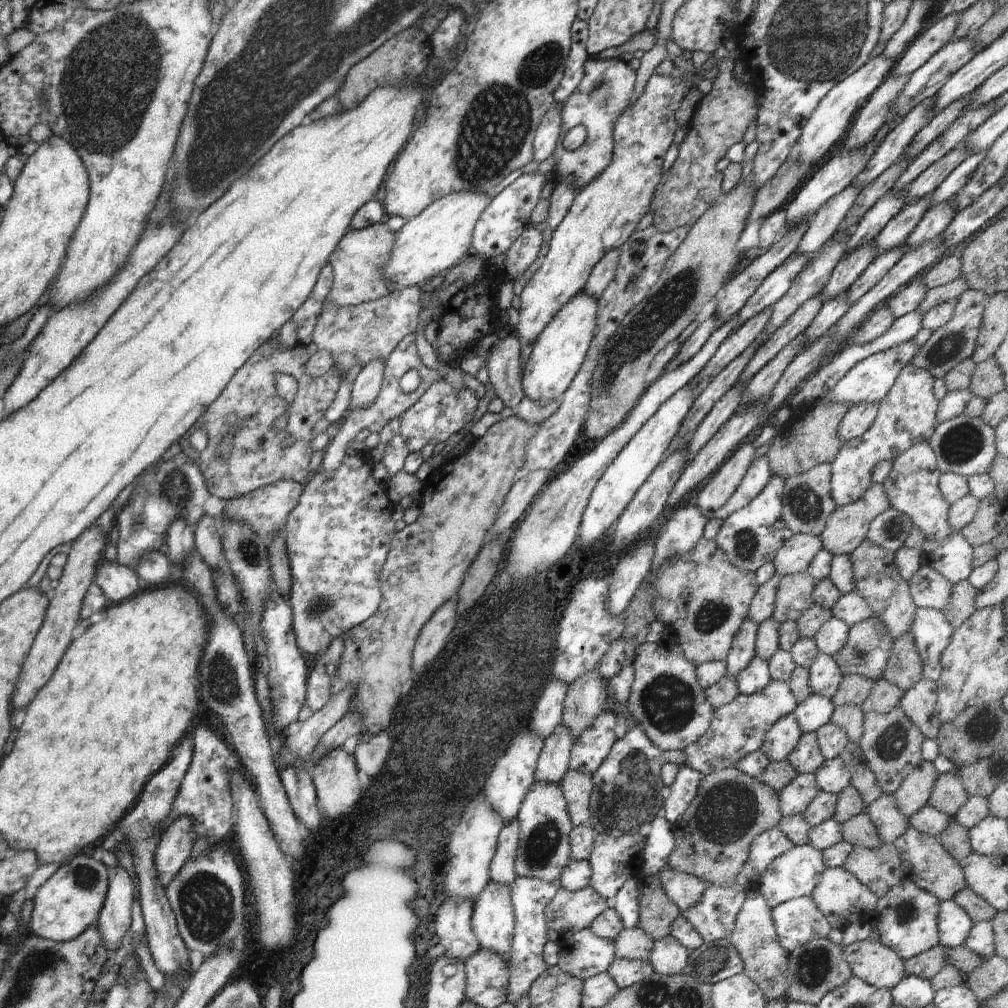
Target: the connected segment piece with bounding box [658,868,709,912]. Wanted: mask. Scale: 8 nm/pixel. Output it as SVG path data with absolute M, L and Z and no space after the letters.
M664 868L659 873L664 892L671 898L671 901L678 907L680 912L686 912L688 908L696 906L702 898L705 890L708 890L709 884L700 878L683 872L676 872Z

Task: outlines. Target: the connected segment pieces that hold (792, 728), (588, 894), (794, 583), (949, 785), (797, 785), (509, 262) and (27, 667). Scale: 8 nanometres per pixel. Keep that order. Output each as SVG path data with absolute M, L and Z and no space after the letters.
M793 713L786 714L778 722L772 724L772 728L766 733L760 750L771 761L787 760L789 754L796 748L802 735L802 729L795 715Z
M560 886L544 910L548 940L558 941L563 935L590 928L592 921L610 906L611 903L590 887L569 891Z
M807 571L781 577L771 618L780 624L797 621L814 603L813 592L816 583L815 578Z
M955 772L942 773L938 774L938 778L932 786L932 794L930 794L927 804L940 810L942 814L954 817L960 807L964 806L968 797L969 794L962 786L960 775Z
M797 773L796 778L778 792L780 812L783 816L802 815L818 793L815 774Z
M534 226L526 227L524 232L514 240L512 246L505 252L506 260L504 260L510 280L522 272L529 271L530 265L540 252L542 241L540 230L536 230Z
M97 524L92 525L73 542L66 564L64 565L60 584L54 588L47 597L49 597L48 610L44 617L44 622L32 643L26 662L20 670L20 676L17 678L17 686L12 692L10 710L25 709L40 689L48 684L52 678L56 667L72 640L72 630L80 623L80 609L82 600L88 590L88 586L95 582L96 562L102 558L105 552L105 544L108 543L107 534L104 534Z

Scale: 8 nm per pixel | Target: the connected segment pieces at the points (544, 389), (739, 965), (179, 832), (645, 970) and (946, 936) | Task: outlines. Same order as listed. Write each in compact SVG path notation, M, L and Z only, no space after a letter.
M584 290L568 300L556 312L556 316L544 327L542 334L530 352L529 358L522 371L522 388L525 396L532 402L547 405L568 390L568 386L580 370L588 348L592 344L598 318L598 301L592 294L584 294Z
M722 939L705 942L700 948L689 951L688 966L680 975L687 974L698 982L712 985L740 974L743 970L744 962L740 953L736 952L730 939Z
M178 816L163 831L160 842L154 850L154 864L156 864L158 880L164 889L180 872L184 862L188 861L195 840L192 820L188 816Z
M615 957L612 964L608 966L608 970L606 970L606 974L618 986L618 990L642 982L646 978L650 978L652 973L652 964L649 960L628 960L618 957Z
M954 899L940 902L938 915L938 944L949 949L964 945L974 923L966 911L954 902Z

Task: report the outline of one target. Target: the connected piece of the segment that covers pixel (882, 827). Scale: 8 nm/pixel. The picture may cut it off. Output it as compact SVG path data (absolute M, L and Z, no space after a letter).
M882 793L876 802L866 807L866 812L883 843L893 844L908 830L908 817L898 810L895 795Z

